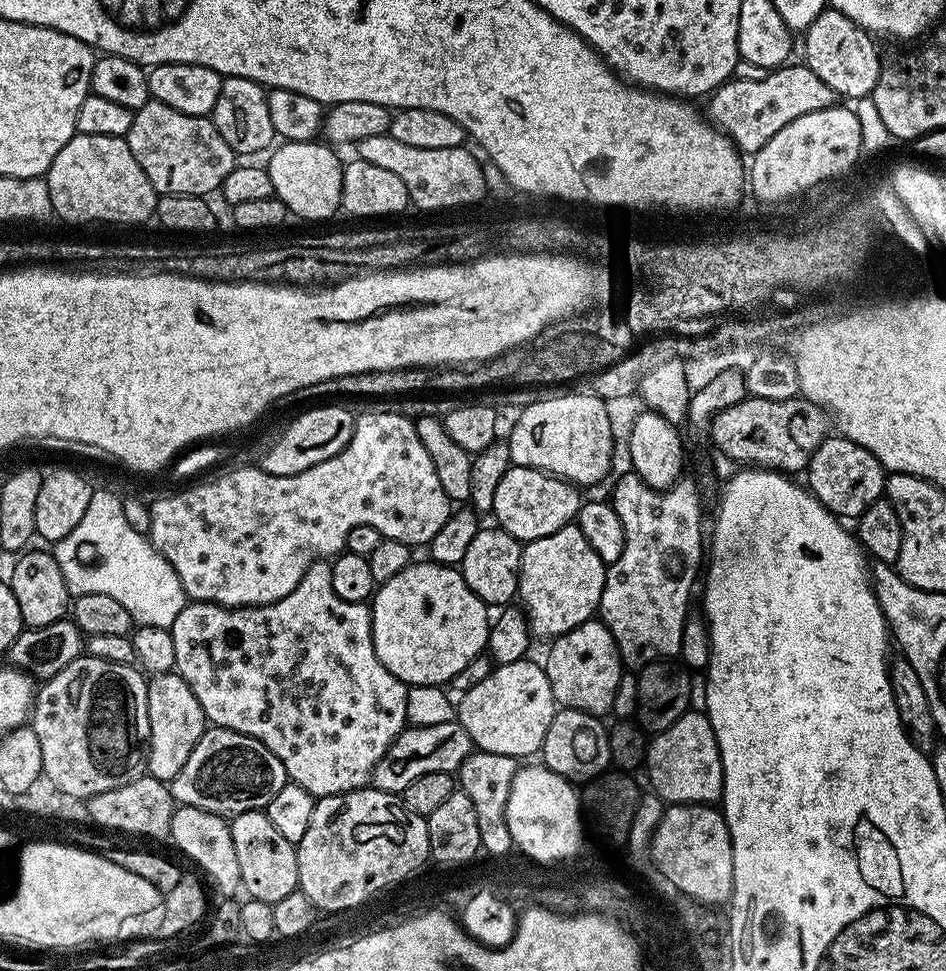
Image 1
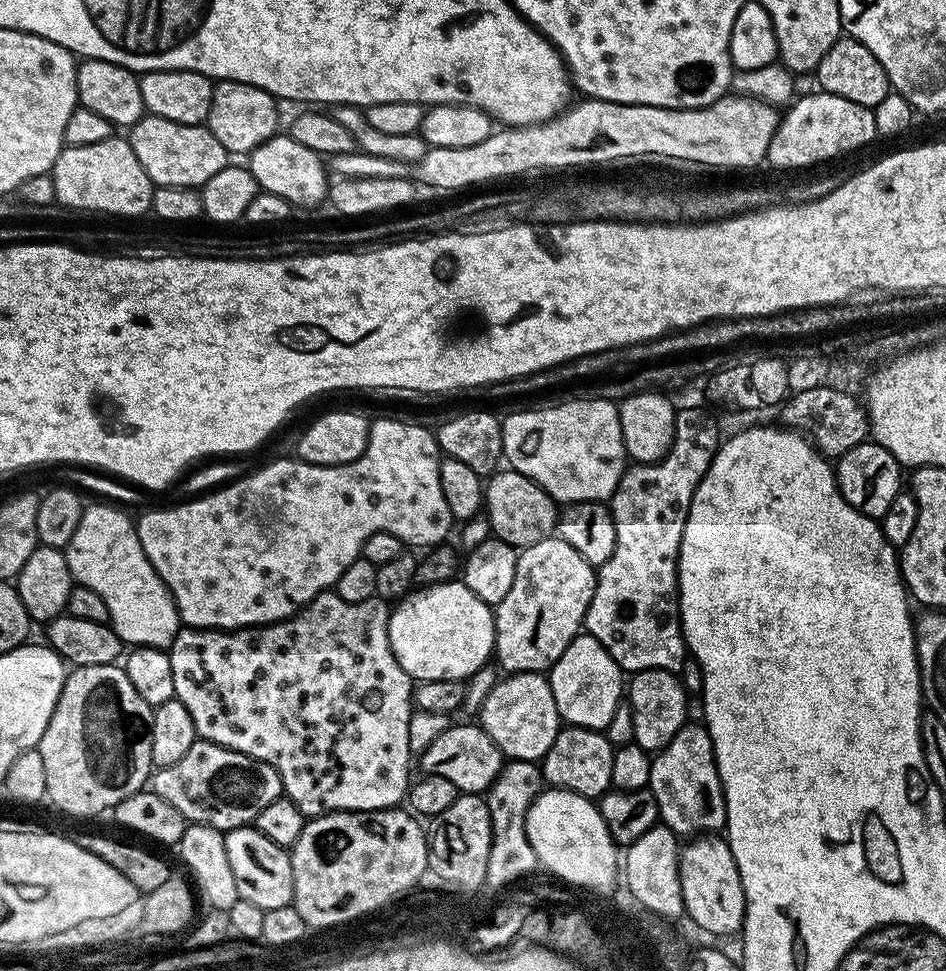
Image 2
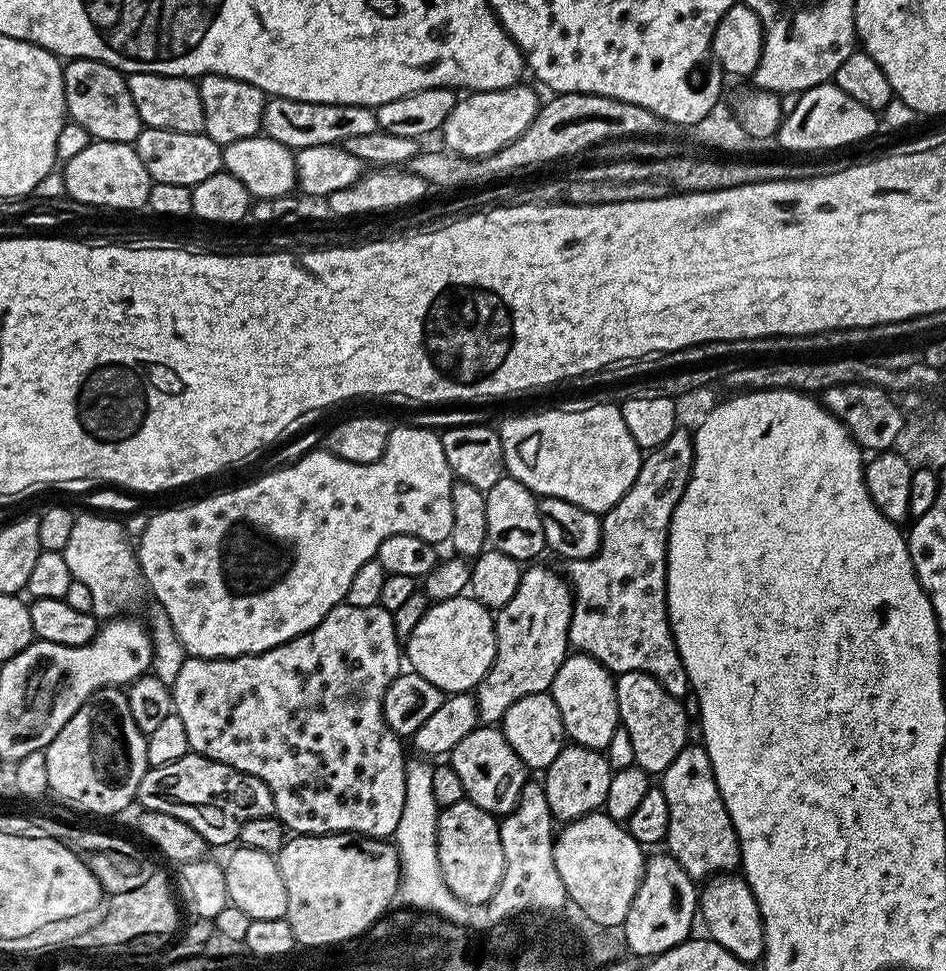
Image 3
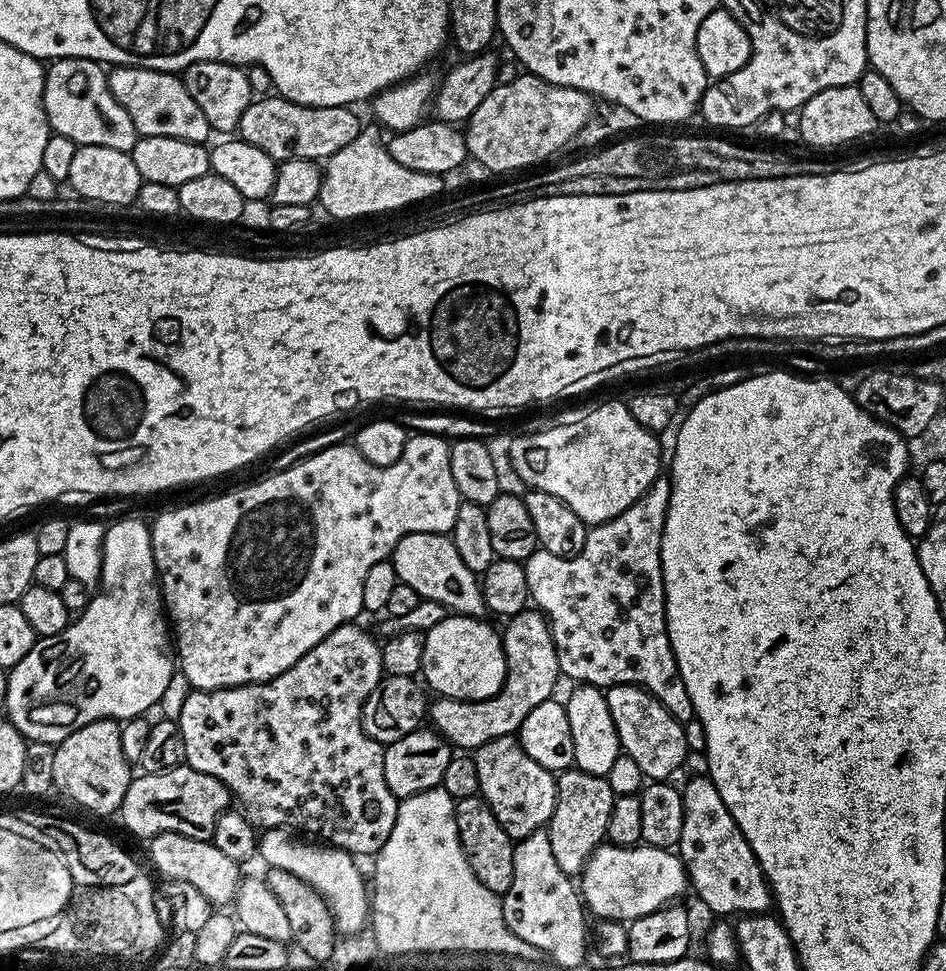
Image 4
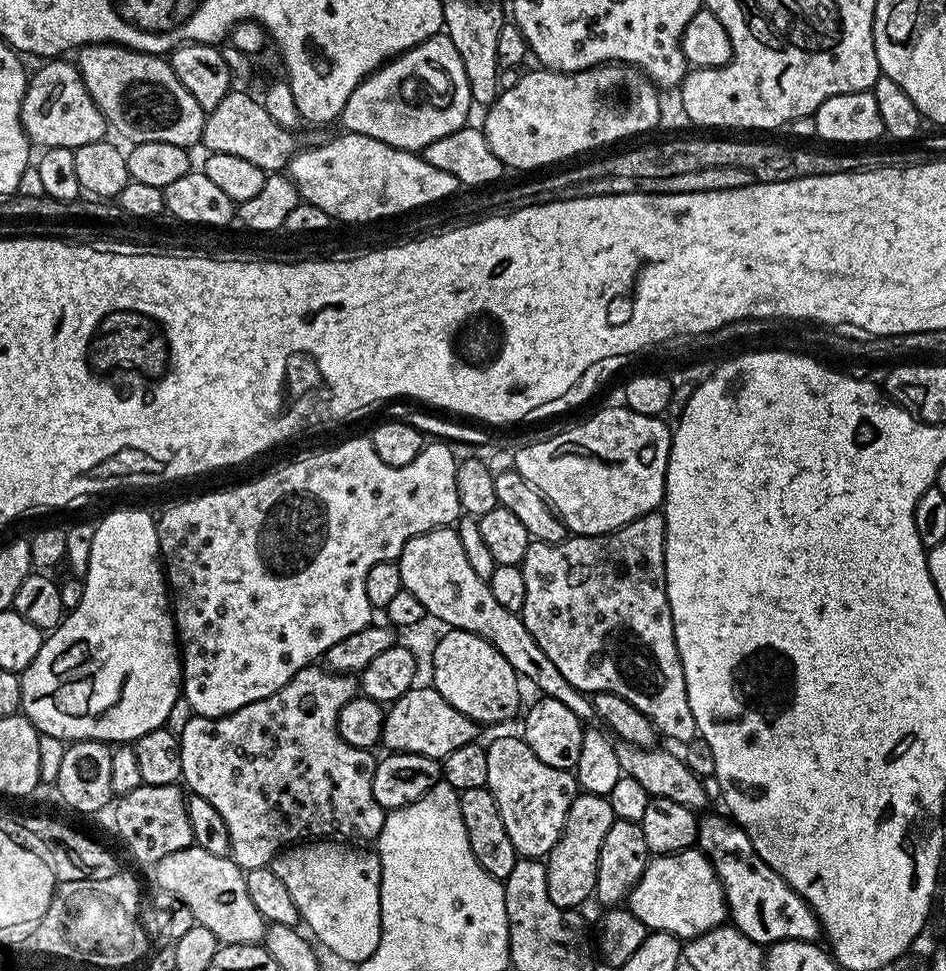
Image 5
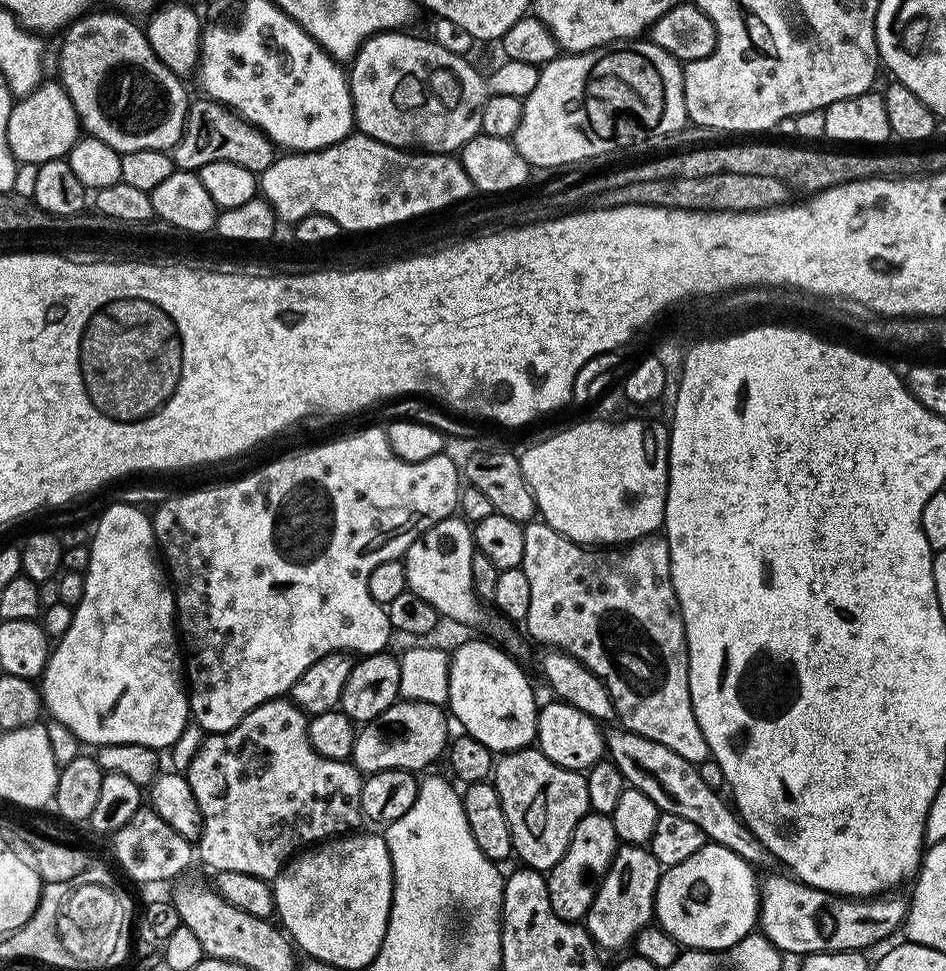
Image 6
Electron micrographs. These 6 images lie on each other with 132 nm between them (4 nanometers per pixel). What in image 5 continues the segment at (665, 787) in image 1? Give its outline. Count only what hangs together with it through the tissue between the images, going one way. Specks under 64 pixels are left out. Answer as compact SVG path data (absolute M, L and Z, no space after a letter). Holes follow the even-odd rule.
M727 815L724 816L708 816L705 820L703 817L699 821L698 847L720 879L731 923L746 938L761 946L783 940L819 941L822 929L807 902L760 857L743 828Z

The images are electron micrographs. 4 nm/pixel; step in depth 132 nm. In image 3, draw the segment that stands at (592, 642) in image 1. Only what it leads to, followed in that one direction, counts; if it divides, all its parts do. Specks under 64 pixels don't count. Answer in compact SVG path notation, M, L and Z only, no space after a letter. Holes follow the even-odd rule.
M573 651L564 659L562 666L558 666L550 694L558 706L558 714L562 714L564 734L571 743L587 748L608 749L610 738L614 738L614 730L621 727L621 723L616 682L613 673L602 666L602 662L584 652Z

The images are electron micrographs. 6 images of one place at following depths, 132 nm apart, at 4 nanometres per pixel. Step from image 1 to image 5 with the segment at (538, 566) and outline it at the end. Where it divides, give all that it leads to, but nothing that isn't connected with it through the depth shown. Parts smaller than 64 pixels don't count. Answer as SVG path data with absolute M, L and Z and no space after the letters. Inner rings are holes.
M414 686L402 698L387 705L384 716L384 734L382 744L389 753L409 752L410 754L422 754L426 758L434 758L443 761L446 754L458 750L461 746L477 743L478 725L462 710L454 710L442 694L431 686Z

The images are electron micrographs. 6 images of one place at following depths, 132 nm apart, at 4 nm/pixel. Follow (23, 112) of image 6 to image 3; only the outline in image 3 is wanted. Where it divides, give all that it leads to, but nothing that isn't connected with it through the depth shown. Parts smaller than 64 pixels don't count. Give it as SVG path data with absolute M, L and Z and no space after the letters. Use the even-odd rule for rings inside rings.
M69 59L64 64L64 97L68 107L67 119L71 123L82 126L82 130L89 132L93 140L135 145L142 125L138 118L138 110L134 110L134 98L130 98L130 90L128 89L125 73L97 60Z

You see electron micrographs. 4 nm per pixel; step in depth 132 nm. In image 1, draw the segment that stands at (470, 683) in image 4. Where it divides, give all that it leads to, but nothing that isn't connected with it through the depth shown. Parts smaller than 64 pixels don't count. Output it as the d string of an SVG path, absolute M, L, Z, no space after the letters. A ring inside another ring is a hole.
M413 562L399 574L394 574L390 582L377 587L371 601L372 637L378 662L397 676L403 684L447 685L458 674L458 670L470 666L475 656L481 655L488 647L489 605L479 600L466 586L464 573L451 564Z

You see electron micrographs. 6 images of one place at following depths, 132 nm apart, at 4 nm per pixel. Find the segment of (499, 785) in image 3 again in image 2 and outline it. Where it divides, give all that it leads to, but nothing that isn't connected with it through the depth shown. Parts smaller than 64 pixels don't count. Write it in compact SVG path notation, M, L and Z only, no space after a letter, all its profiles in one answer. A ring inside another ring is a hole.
M453 723L424 752L419 753L420 772L424 774L442 774L442 778L450 778L454 782L457 793L484 794L498 778L500 769L506 763L506 757L497 744L492 741L490 734L486 734L479 723L456 724Z

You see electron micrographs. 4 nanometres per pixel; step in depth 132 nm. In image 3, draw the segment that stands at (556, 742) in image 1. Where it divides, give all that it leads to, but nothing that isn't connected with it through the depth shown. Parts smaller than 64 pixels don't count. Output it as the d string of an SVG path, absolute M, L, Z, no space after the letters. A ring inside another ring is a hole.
M565 743L558 758L554 758L554 762L550 762L550 766L542 772L546 802L550 802L553 821L577 820L589 816L591 812L601 811L606 802L606 794L610 790L613 771L607 755L601 749Z

